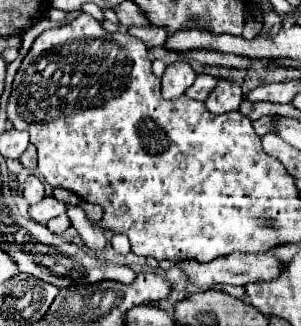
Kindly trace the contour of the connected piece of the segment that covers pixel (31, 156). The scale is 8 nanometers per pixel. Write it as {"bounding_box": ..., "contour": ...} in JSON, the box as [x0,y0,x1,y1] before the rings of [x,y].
{"bounding_box":[19,144,37,170],"contour":[[[29,144],[29,148],[25,150],[25,154],[19,158],[19,162],[21,162],[25,168],[31,168],[31,170],[37,168],[37,150],[33,148],[33,144]]]}

